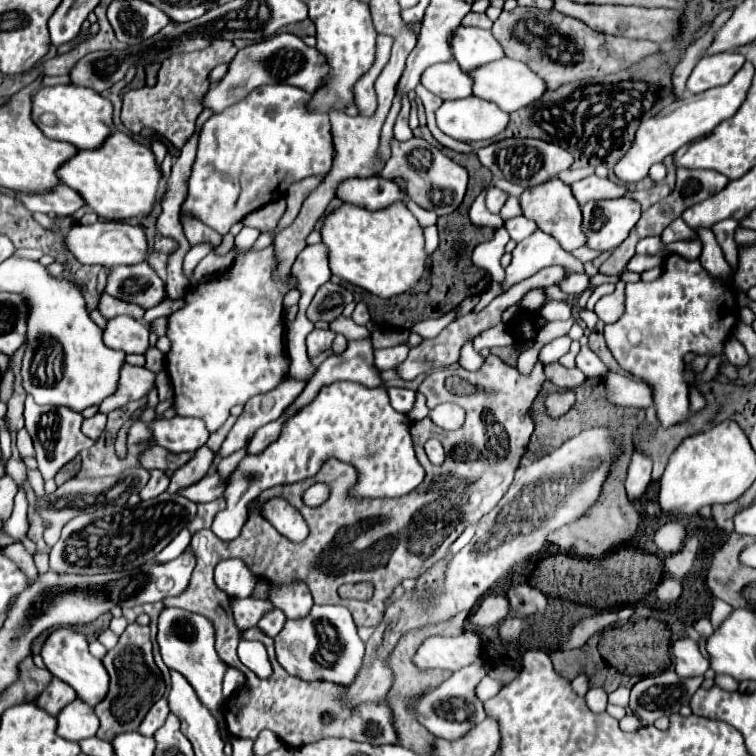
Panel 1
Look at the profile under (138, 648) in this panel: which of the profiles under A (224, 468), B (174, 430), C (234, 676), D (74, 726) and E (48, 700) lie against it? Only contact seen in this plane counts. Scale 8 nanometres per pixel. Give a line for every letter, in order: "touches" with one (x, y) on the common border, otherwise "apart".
A: apart
B: apart
C: apart
D: touches (98, 719)
E: apart

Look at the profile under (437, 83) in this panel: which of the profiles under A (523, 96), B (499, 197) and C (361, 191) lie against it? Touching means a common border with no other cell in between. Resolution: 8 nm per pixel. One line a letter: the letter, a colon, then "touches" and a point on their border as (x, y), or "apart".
A: touches (471, 83)
B: apart
C: apart

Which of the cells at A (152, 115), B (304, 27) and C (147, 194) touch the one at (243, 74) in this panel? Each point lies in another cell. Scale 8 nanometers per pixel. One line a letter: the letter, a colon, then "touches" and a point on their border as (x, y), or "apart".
A: touches (203, 95)
B: touches (292, 33)
C: apart

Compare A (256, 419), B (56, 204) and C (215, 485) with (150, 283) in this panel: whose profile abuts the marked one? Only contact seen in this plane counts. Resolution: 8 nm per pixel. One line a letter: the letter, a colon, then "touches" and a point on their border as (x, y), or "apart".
A: apart
B: apart
C: apart

